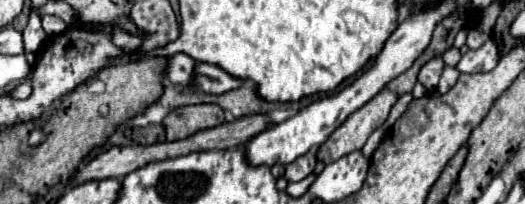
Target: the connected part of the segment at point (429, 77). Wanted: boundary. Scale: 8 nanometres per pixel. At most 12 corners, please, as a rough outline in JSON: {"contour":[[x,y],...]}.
{"contour":[[440,56],[422,66],[418,82],[434,90],[444,62]]}

